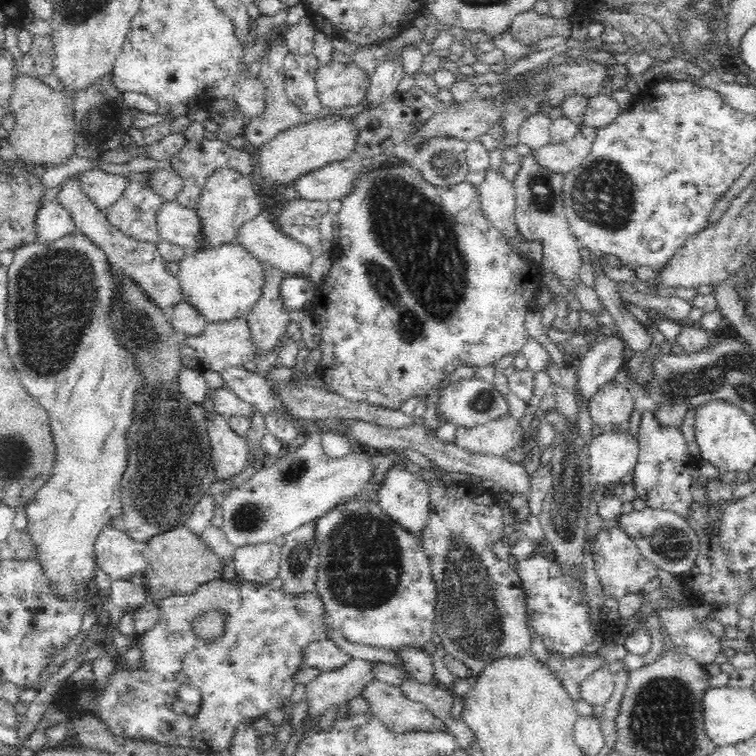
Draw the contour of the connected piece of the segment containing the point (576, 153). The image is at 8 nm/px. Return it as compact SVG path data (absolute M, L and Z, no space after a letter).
M581 126L572 140L550 143L532 152L533 161L542 170L565 175L574 170L590 154L597 133Z

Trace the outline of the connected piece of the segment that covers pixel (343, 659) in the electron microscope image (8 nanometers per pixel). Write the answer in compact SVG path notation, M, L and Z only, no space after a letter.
M333 640L324 642L314 642L310 648L306 650L305 665L318 668L320 671L332 672L348 666L350 660L354 660L354 656L344 650L344 647L334 643Z

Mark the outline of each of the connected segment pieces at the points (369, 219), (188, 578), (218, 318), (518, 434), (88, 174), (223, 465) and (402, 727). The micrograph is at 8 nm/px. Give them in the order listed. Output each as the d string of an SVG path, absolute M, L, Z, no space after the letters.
M406 166L400 170L374 168L374 174L370 174L370 178L364 178L360 182L358 191L341 203L343 207L338 213L341 224L340 239L331 252L333 264L330 274L320 284L316 299L312 304L312 315L320 322L323 329L319 345L322 359L317 364L316 374L324 380L328 390L341 394L351 401L368 403L384 409L400 410L410 398L418 399L426 395L427 390L434 389L460 365L486 367L512 351L520 352L520 348L529 338L524 327L524 317L528 302L534 300L541 282L541 265L516 257L506 245L506 239L486 221L481 210L476 179L454 186L451 190L438 189L424 181L420 171L413 166Z
M180 526L170 532L158 534L152 538L150 542L145 544L144 556L147 558L148 566L145 570L146 582L148 582L148 592L150 598L160 598L170 593L191 595L202 584L216 581L218 578L223 579L226 570L228 570L228 562L214 553L210 544L201 538L200 535L194 534L188 527Z
M234 242L190 254L179 266L177 277L183 302L195 308L209 324L231 322L246 316L256 306L263 289L263 264Z
M506 411L498 418L488 419L481 425L458 427L455 442L478 453L504 457L523 436L523 428L515 414Z
M98 167L90 168L78 177L88 199L100 209L116 205L127 188L127 175L112 174Z
M208 391L208 398L200 405L200 408L203 409L202 413L206 414L204 418L207 422L206 434L211 442L212 462L215 468L213 474L218 480L226 480L226 478L236 476L244 468L247 459L248 442L246 436L236 433L227 417L220 414L220 411L216 411L215 404L210 398L210 391Z
M377 681L370 685L362 696L366 696L370 700L371 706L369 710L378 714L382 722L391 730L396 730L397 732L451 733L451 729L448 727L449 724L443 718L439 718L435 712L431 711L431 708L419 702L419 700L409 698L407 692L400 686Z

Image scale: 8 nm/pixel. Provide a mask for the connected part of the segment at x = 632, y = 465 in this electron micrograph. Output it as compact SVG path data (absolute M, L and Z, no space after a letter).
M628 431L597 436L590 448L593 481L606 488L621 483L637 470L638 454L638 441Z

